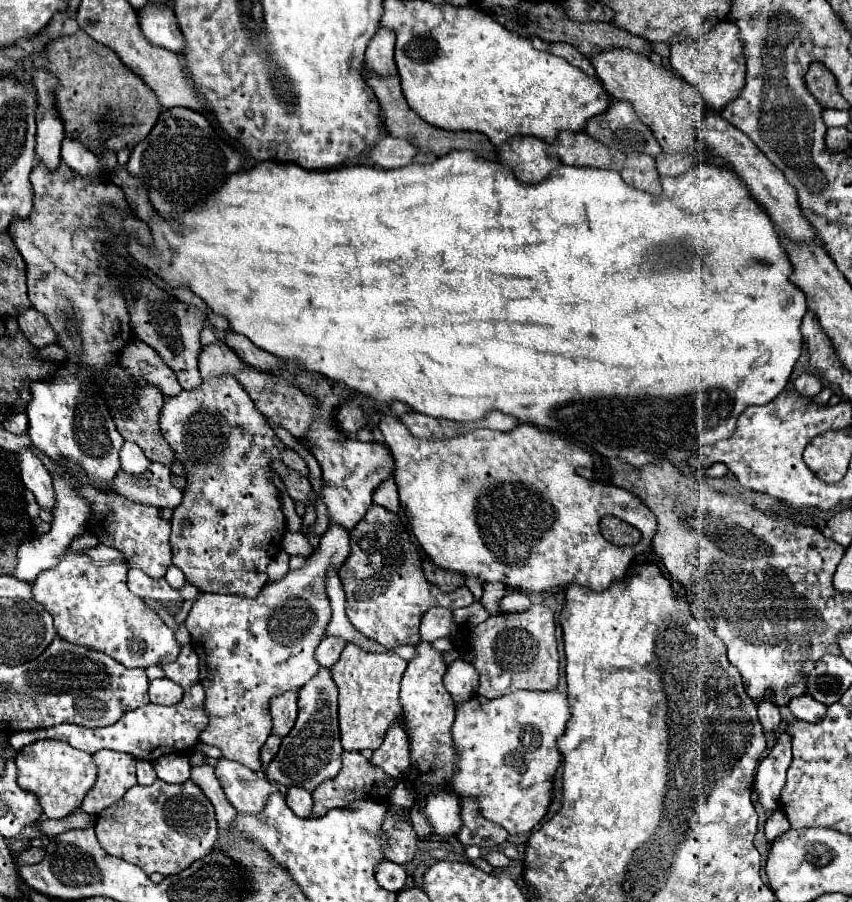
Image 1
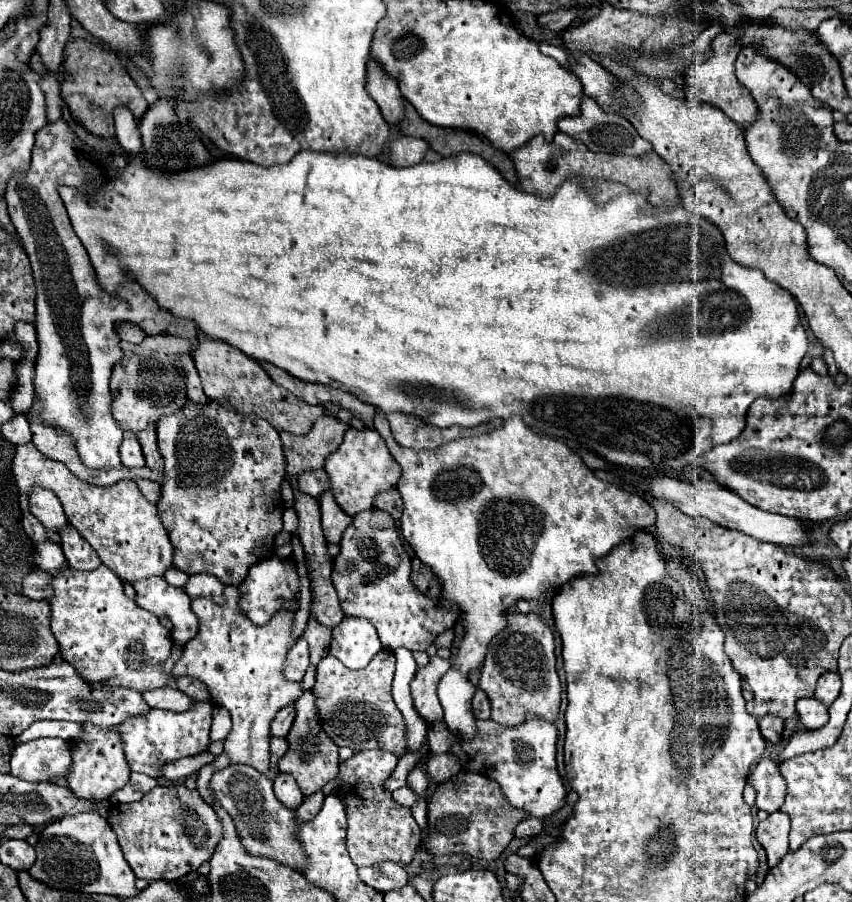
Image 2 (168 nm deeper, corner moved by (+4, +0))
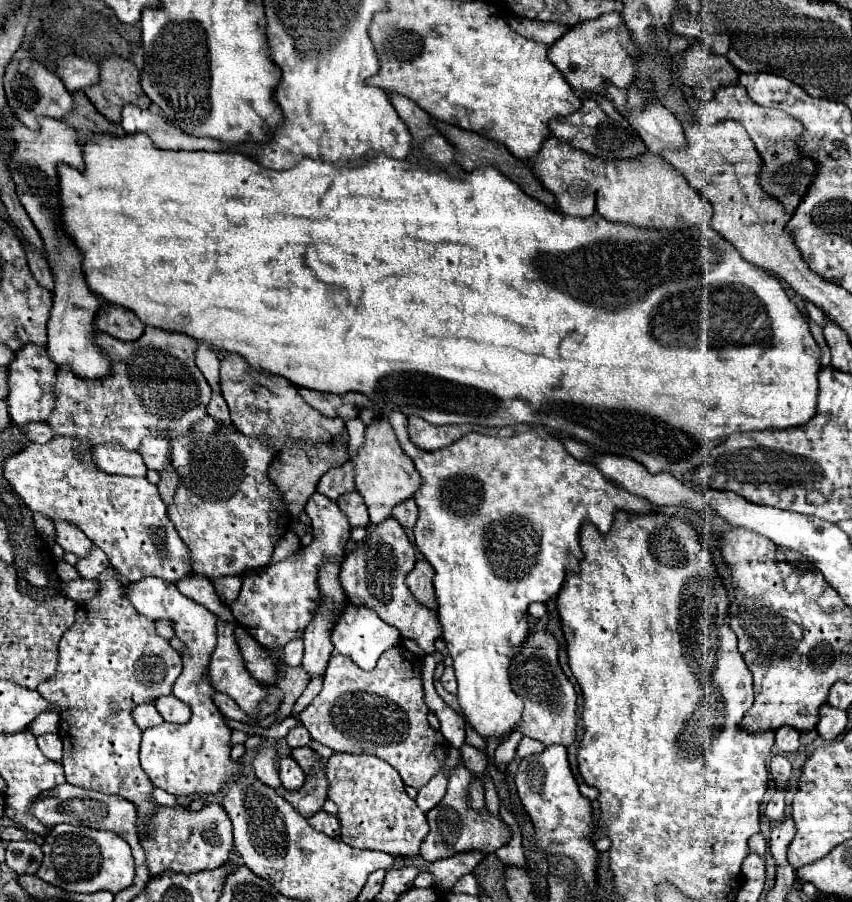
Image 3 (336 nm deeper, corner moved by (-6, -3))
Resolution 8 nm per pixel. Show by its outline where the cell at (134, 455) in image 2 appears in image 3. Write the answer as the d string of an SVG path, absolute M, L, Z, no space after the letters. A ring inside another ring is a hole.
M147 436L141 442L139 454L149 470L163 470L171 462L171 438Z

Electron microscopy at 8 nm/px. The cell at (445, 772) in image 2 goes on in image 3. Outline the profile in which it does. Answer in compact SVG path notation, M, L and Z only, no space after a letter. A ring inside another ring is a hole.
M451 748L447 758L447 762L443 764L441 771L437 776L431 779L431 782L427 786L423 786L417 794L417 806L423 810L423 812L429 812L431 808L435 808L443 796L445 796L445 786L447 786L447 778L451 776L451 770L455 768L455 762L457 762L457 752Z

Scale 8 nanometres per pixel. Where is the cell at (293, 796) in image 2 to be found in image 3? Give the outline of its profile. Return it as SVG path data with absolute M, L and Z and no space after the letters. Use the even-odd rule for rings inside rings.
M281 756L279 758L279 776L281 776L281 782L283 782L285 790L297 790L305 782L303 770L299 768L299 764L295 764L295 760L291 756Z

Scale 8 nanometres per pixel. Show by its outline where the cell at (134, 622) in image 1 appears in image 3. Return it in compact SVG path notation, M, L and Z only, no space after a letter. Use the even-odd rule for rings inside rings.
M105 570L99 576L101 588L99 594L83 604L83 610L77 610L75 624L59 640L59 658L55 676L37 686L37 692L61 708L61 726L59 736L63 740L63 768L69 784L97 790L103 794L117 794L135 804L137 816L151 816L159 804L153 800L153 784L139 764L139 744L141 728L133 722L131 710L139 704L167 696L173 690L177 676L181 674L181 656L169 646L169 640L157 636L155 622L141 616L129 602L125 586L115 576L113 570Z

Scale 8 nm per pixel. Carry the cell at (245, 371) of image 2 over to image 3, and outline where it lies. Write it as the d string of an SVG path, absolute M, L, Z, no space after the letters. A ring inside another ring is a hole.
M225 354L221 360L221 392L229 404L235 428L253 438L267 436L269 446L277 452L289 446L289 440L323 444L339 438L345 430L343 420L323 416L319 410L311 408L299 396L297 386L293 386L289 380L253 370L239 354Z

